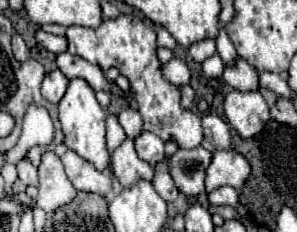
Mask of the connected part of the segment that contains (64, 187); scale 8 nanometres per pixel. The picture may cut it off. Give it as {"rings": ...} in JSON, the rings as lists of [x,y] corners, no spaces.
{"rings":[[[46,151],[42,155],[38,175],[40,175],[40,187],[38,187],[38,197],[34,207],[44,209],[48,215],[52,215],[58,207],[70,203],[78,193],[76,187],[66,177],[60,157],[52,151]]]}

